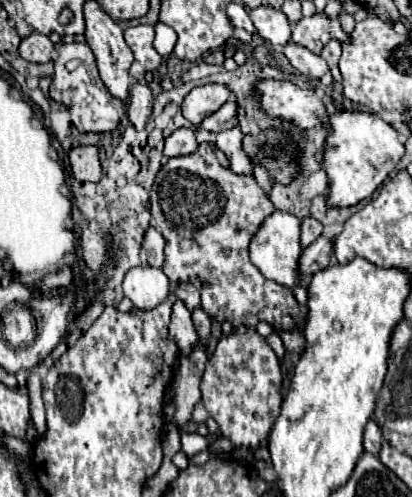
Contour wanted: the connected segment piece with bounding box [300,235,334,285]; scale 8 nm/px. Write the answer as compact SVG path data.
M320 235L312 245L308 245L304 251L302 251L302 257L300 257L300 273L302 273L302 283L308 285L310 277L328 267L330 265L330 259L334 255L334 241Z

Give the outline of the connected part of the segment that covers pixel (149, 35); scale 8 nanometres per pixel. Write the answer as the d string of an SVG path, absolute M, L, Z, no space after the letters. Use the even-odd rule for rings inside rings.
M152 25L128 27L124 31L124 39L134 53L134 63L130 67L130 75L142 83L146 71L154 71L162 63L162 57L156 53L156 49L152 45L154 43L154 27Z

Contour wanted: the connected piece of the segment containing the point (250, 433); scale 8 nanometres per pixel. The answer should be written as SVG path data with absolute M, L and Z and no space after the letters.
M238 327L230 337L218 341L214 355L206 363L200 389L210 417L214 417L222 435L228 437L234 447L256 451L260 443L268 439L282 405L282 373L274 351L254 329Z

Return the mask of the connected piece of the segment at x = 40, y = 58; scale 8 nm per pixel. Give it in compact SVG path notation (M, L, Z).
M32 33L20 43L20 55L30 63L48 63L52 59L52 51L54 43L42 33Z

